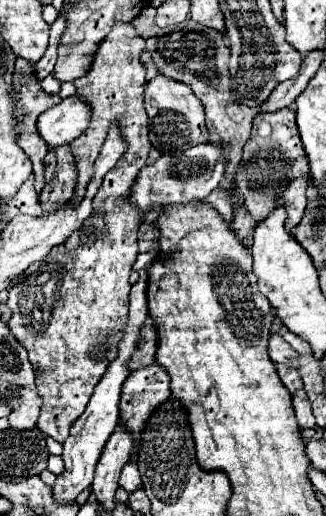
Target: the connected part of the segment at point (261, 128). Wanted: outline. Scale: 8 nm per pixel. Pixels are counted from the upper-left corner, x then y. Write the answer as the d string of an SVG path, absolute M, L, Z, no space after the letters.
M280 108L276 112L258 112L252 122L252 134L244 146L242 162L236 172L236 200L250 210L256 222L264 220L276 206L284 206L288 212L286 228L290 230L302 220L304 208L308 204L308 178L310 166L298 134L294 110Z

